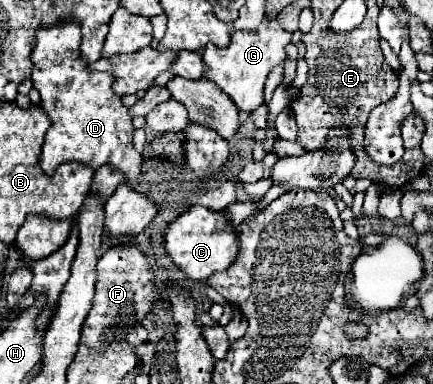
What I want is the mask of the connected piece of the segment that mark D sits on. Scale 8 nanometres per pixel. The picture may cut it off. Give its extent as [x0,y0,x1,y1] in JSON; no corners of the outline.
[31,17,143,187]

